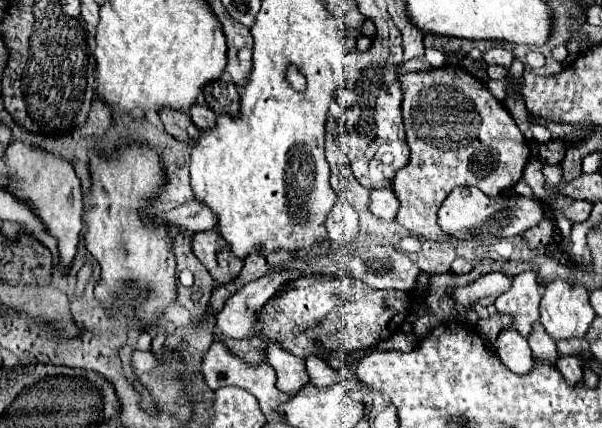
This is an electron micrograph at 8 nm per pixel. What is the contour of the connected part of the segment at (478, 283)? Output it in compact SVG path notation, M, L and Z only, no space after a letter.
M496 271L496 273L488 273L480 279L476 279L474 283L466 285L466 287L454 287L454 301L462 307L474 305L476 311L482 311L486 305L494 303L496 297L504 291L508 291L512 287L512 277Z

